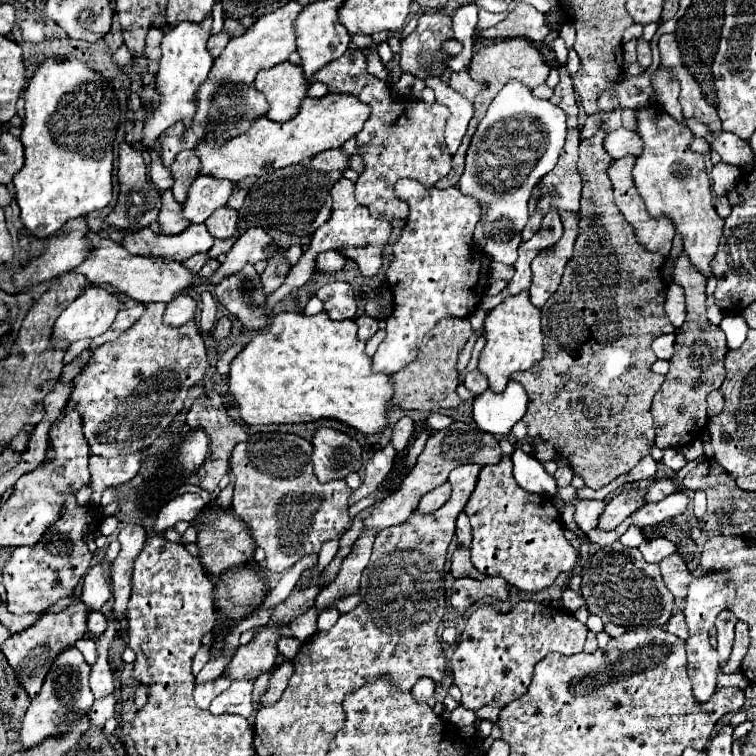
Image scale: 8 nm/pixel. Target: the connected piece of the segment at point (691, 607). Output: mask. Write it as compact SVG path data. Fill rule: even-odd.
M707 573L703 577L697 577L689 585L689 593L687 593L685 607L683 607L683 615L687 621L687 629L689 629L689 637L685 641L685 645L687 645L687 675L693 683L693 697L699 703L705 703L711 699L711 695L715 693L715 683L717 683L717 673L719 673L719 655L709 645L709 631L715 623L717 613L727 609L727 605L731 603L733 597L735 597L735 591L731 591L731 587L725 585L723 573Z

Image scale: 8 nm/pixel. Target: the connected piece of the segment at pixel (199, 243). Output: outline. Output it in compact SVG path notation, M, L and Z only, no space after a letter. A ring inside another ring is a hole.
M205 223L189 225L177 235L155 235L151 229L141 229L135 233L125 233L121 245L133 255L145 257L167 257L183 262L197 253L208 252L213 245L213 237Z

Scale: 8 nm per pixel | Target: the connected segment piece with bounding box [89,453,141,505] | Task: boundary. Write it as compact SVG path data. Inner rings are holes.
M141 453L123 455L117 459L101 459L97 455L91 455L91 459L89 459L89 471L91 471L89 487L93 489L91 505L101 503L103 489L107 489L111 485L121 485L121 483L133 479L141 467L139 459L141 459Z

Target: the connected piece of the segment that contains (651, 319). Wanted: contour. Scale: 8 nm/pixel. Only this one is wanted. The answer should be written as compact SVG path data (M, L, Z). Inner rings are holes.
M621 111L609 113L607 123L595 133L595 137L585 139L579 145L577 169L583 179L579 237L557 293L551 295L541 309L545 357L531 369L511 375L511 379L519 381L529 395L529 407L523 417L529 435L549 441L591 489L609 485L619 475L631 471L639 459L651 453L651 447L655 445L655 429L649 407L653 395L665 381L665 375L657 375L651 369L651 365L657 361L651 343L659 335L677 331L663 309L667 285L657 275L657 269L661 271L665 257L639 245L633 227L625 221L613 199L613 185L607 177L607 169L613 159L603 149L603 139L617 127L621 127Z

